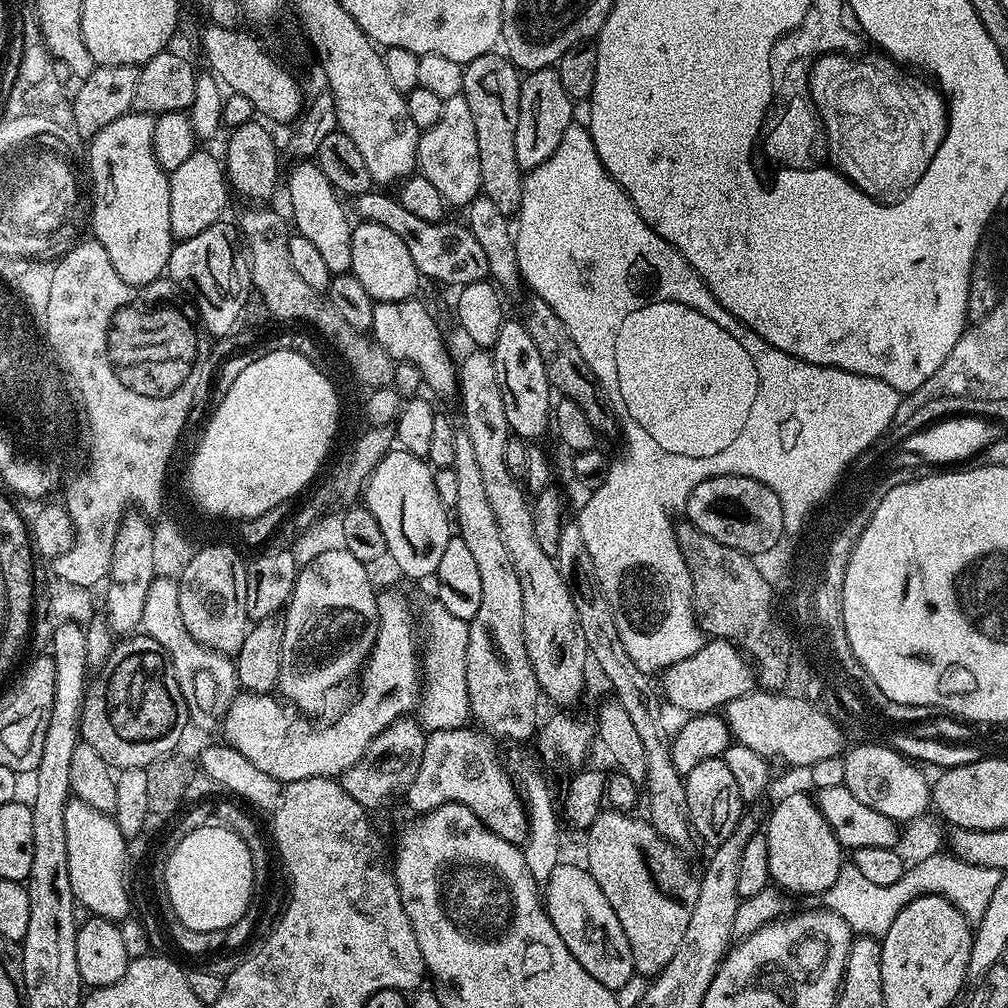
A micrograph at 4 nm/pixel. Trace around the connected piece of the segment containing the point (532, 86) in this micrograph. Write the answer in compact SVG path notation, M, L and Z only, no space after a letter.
M555 67L543 68L527 73L520 81L520 101L518 102L518 130L514 134L514 150L518 166L531 170L542 166L562 142L562 134L574 123L572 116L574 101L562 88L562 81Z

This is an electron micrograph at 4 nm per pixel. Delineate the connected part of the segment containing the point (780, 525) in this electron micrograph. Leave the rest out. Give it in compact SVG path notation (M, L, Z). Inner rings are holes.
M742 474L709 476L712 476L709 480L700 478L696 481L686 505L687 523L702 530L702 534L710 534L710 538L718 538L722 546L730 546L734 550L754 553L770 550L781 543L780 539L785 539L782 502L770 486Z

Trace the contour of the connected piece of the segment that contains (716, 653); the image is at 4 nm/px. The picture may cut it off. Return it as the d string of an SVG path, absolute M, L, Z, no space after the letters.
M709 639L690 658L676 662L662 673L662 696L669 705L681 708L684 714L716 712L734 698L753 691L754 669L743 652L729 640Z

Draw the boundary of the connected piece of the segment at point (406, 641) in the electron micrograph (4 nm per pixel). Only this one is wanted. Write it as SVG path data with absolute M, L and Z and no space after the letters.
M377 591L376 594L376 642L368 659L364 662L364 667L359 673L358 681L360 680L360 693L356 696L356 701L337 718L333 724L311 724L309 717L301 712L294 704L281 702L275 695L263 694L261 692L245 692L241 691L235 698L230 706L230 710L225 714L222 721L222 733L224 732L223 739L231 748L238 750L242 754L246 754L246 758L250 758L250 762L254 762L254 766L258 766L258 770L262 770L265 774L270 774L270 778L281 781L284 784L289 784L295 780L302 778L314 778L315 776L331 776L339 778L343 776L346 770L350 770L355 764L360 761L366 754L366 750L370 746L370 742L374 742L374 738L378 738L378 734L382 734L382 730L386 730L386 726L390 726L395 720L407 717L408 712L417 707L422 691L422 656L418 651L418 628L412 625L412 608L408 605L408 600L400 592L383 592Z

